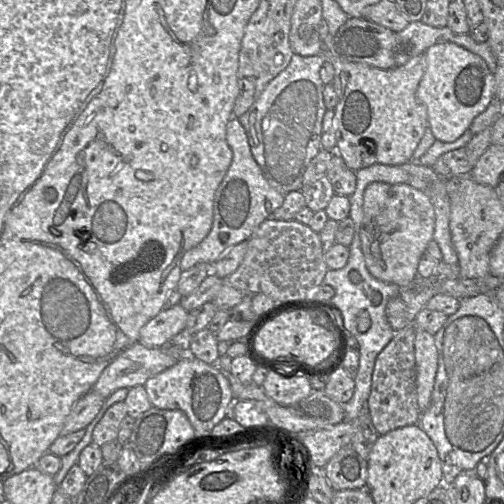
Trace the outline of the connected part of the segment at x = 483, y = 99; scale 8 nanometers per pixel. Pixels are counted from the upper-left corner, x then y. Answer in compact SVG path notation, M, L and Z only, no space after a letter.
M453 43L435 44L425 52L426 71L418 86L418 99L427 110L429 129L436 140L451 143L467 131L495 95L495 77L478 55Z

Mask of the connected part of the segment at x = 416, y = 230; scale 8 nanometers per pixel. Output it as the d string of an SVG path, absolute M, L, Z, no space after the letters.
M373 182L364 193L363 219L360 230L361 248L370 274L383 282L409 287L418 276L417 268L427 246L433 240L435 210L427 194L407 184Z

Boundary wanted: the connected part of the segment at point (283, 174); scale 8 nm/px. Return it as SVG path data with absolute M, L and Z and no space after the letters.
M293 54L288 67L267 84L256 102L239 118L246 131L251 153L263 176L283 196L292 191L302 191L304 173L311 160L322 150L323 119L327 109L323 97L325 84L321 80L320 70L325 61L321 55Z

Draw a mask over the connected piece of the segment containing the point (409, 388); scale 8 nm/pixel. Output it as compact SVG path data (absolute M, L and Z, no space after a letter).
M414 325L395 331L392 340L378 354L367 400L372 424L379 435L408 425L417 424L421 416L417 403Z

